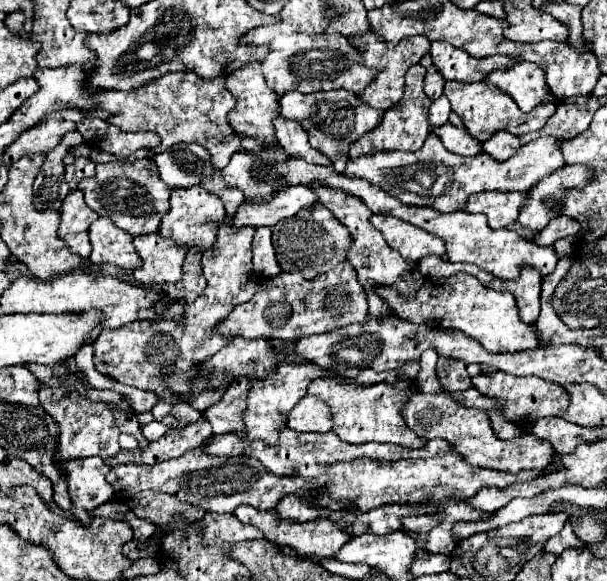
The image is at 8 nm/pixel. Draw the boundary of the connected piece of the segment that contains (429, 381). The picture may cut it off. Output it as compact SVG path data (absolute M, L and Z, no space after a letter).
M426 350L420 356L420 374L418 374L418 386L422 392L444 392L444 388L440 388L438 378L436 378L436 360L438 354L436 350Z

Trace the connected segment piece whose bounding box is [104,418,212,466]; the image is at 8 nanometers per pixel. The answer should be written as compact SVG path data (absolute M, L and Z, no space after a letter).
M206 418L182 428L182 430L176 430L176 428L170 428L160 440L156 442L150 442L144 450L120 450L120 454L112 456L112 458L106 458L104 462L108 466L114 466L114 464L156 464L156 462L164 462L164 460L172 460L172 458L178 458L182 456L184 452L192 450L192 446L200 446L208 436L212 434L212 428L210 428L210 422Z

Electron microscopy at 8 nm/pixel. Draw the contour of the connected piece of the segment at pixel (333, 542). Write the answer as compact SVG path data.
M238 506L234 510L234 516L242 522L242 524L250 524L256 526L258 530L264 532L264 536L274 542L274 544L284 544L290 546L294 552L298 552L300 556L318 556L318 558L334 558L336 550L340 550L340 546L344 546L344 542L350 540L350 536L346 532L342 532L334 522L324 520L324 518L316 518L310 522L278 522L274 512L262 512L262 510L254 510L252 506Z

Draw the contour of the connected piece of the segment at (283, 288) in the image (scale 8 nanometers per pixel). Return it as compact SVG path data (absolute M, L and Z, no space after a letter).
M344 260L328 274L320 274L312 280L302 280L298 274L280 272L274 278L258 284L256 294L250 302L236 306L224 322L220 322L220 334L234 334L242 338L282 338L294 340L302 336L312 336L328 330L338 330L340 326L364 322L368 316L366 292L356 280L356 270Z

